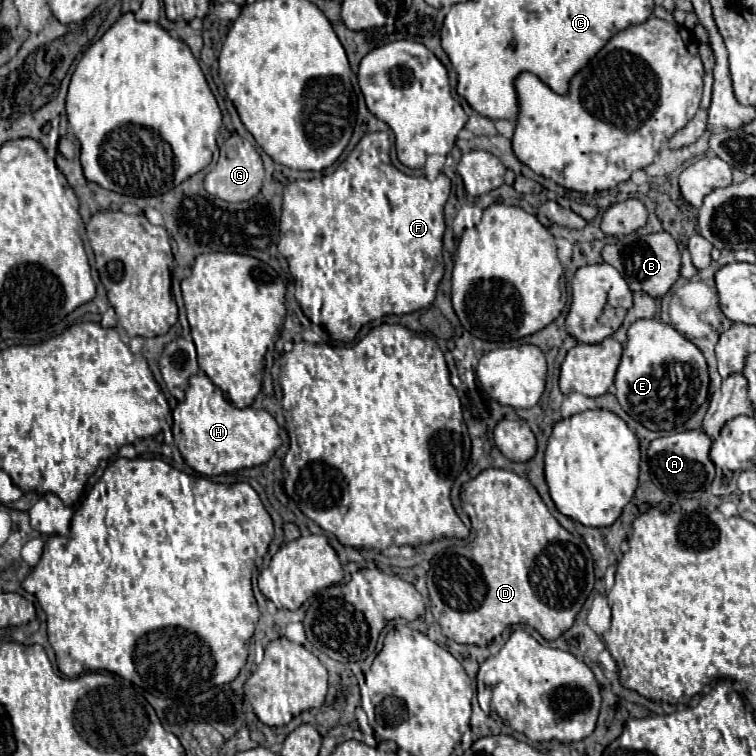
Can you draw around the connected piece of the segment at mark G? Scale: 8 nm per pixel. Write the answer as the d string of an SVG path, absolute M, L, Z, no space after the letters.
M235 133L223 143L215 169L205 175L205 191L219 195L219 199L243 201L243 199L255 197L261 191L263 177L265 177L265 171L263 171L261 155L255 151L255 147L247 139L243 139Z

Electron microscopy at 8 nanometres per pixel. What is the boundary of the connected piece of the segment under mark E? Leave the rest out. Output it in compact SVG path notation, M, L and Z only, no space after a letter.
M657 319L635 321L627 335L627 347L615 375L619 405L651 431L673 431L685 425L707 399L709 373L703 353L671 325Z

